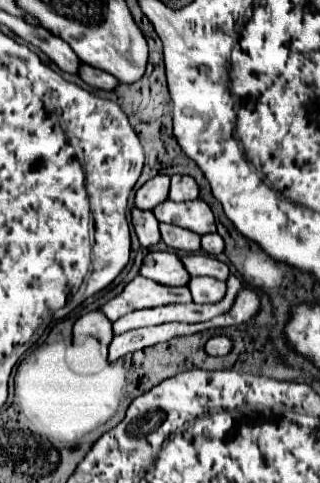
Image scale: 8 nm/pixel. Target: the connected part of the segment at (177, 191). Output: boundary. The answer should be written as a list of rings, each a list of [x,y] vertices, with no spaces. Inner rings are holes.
[[[189,175],[171,177],[171,189],[169,189],[171,201],[193,201],[195,197],[199,197],[199,187],[193,177],[189,177]]]

